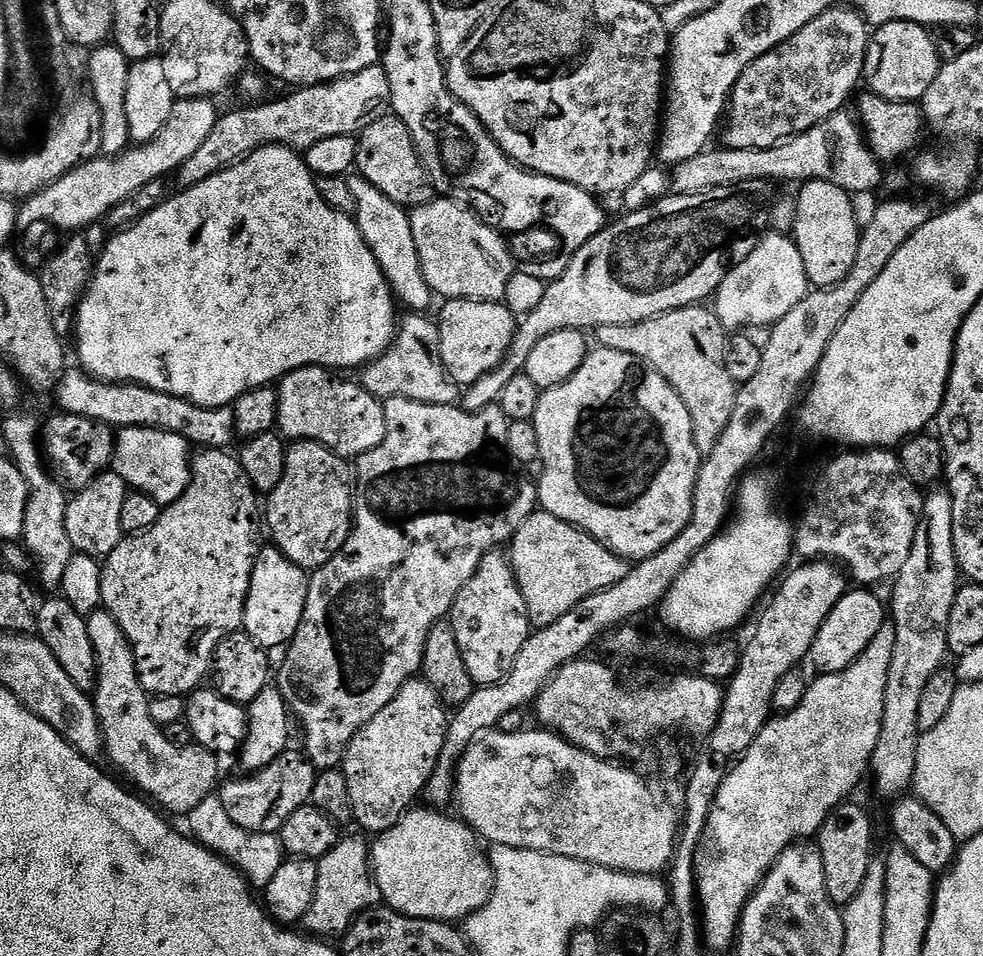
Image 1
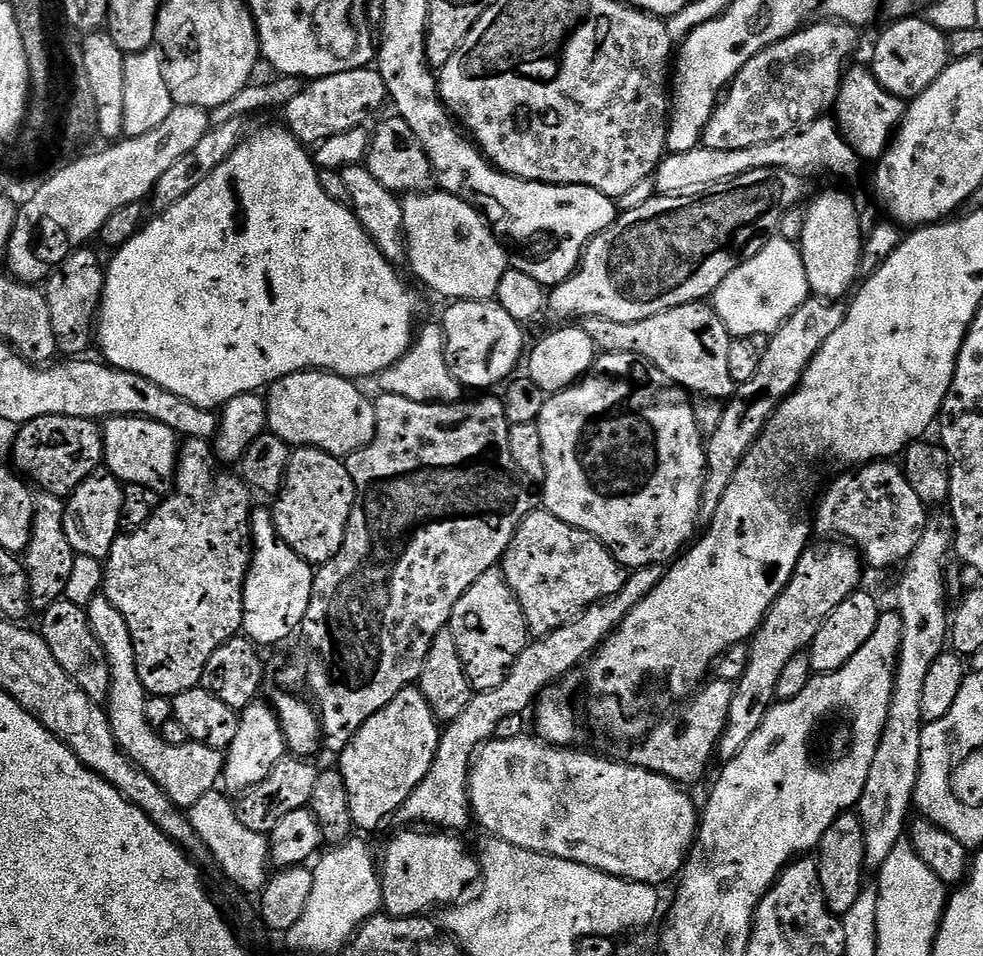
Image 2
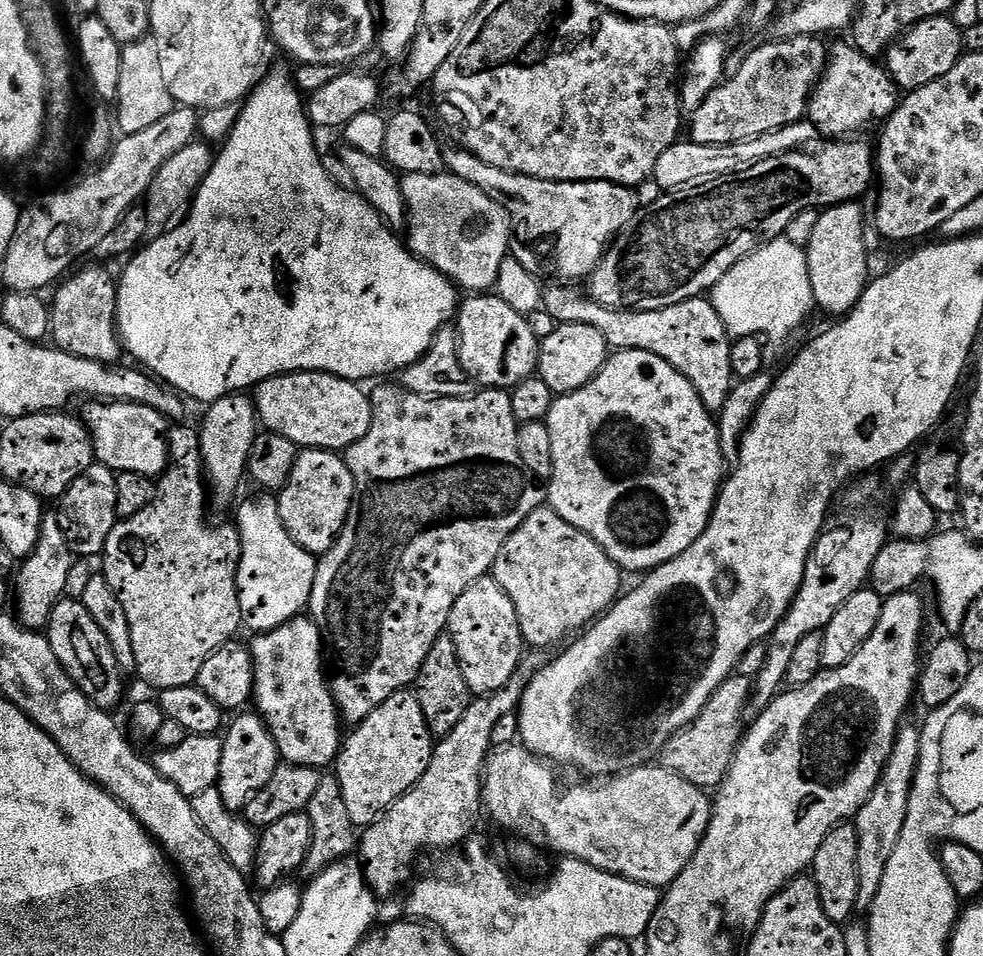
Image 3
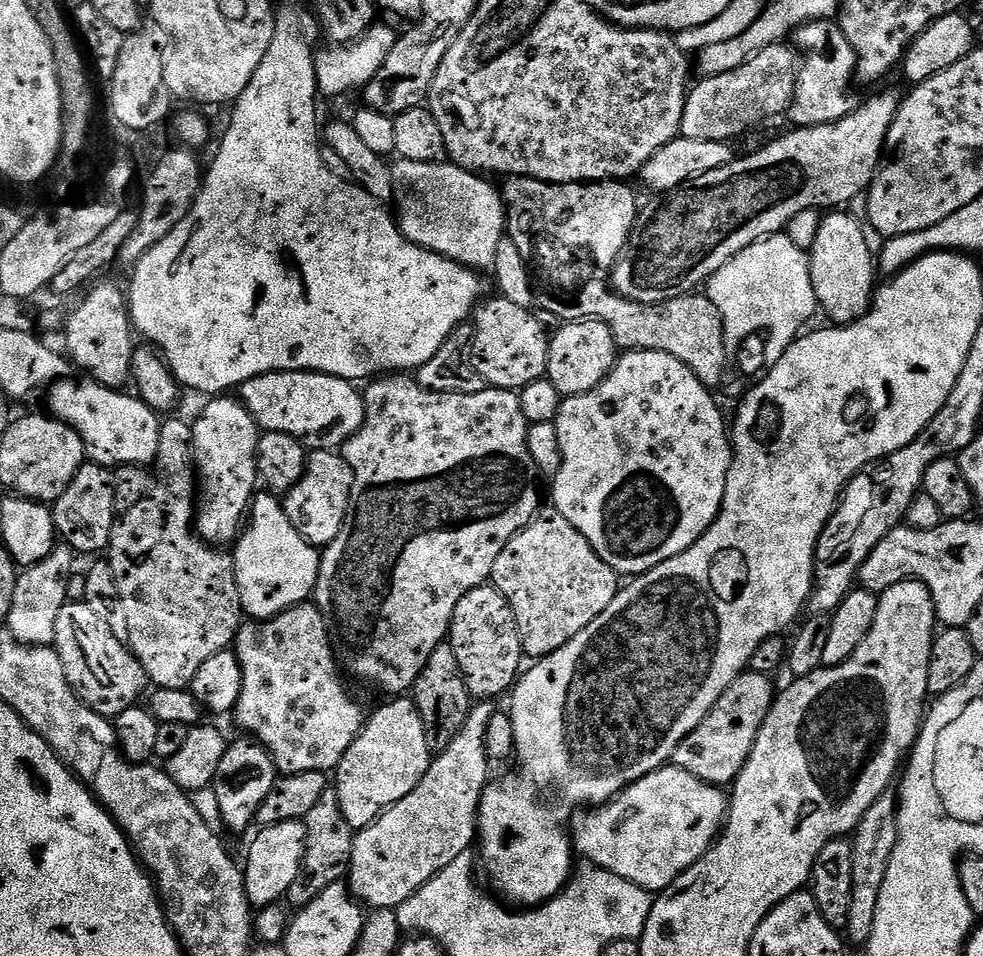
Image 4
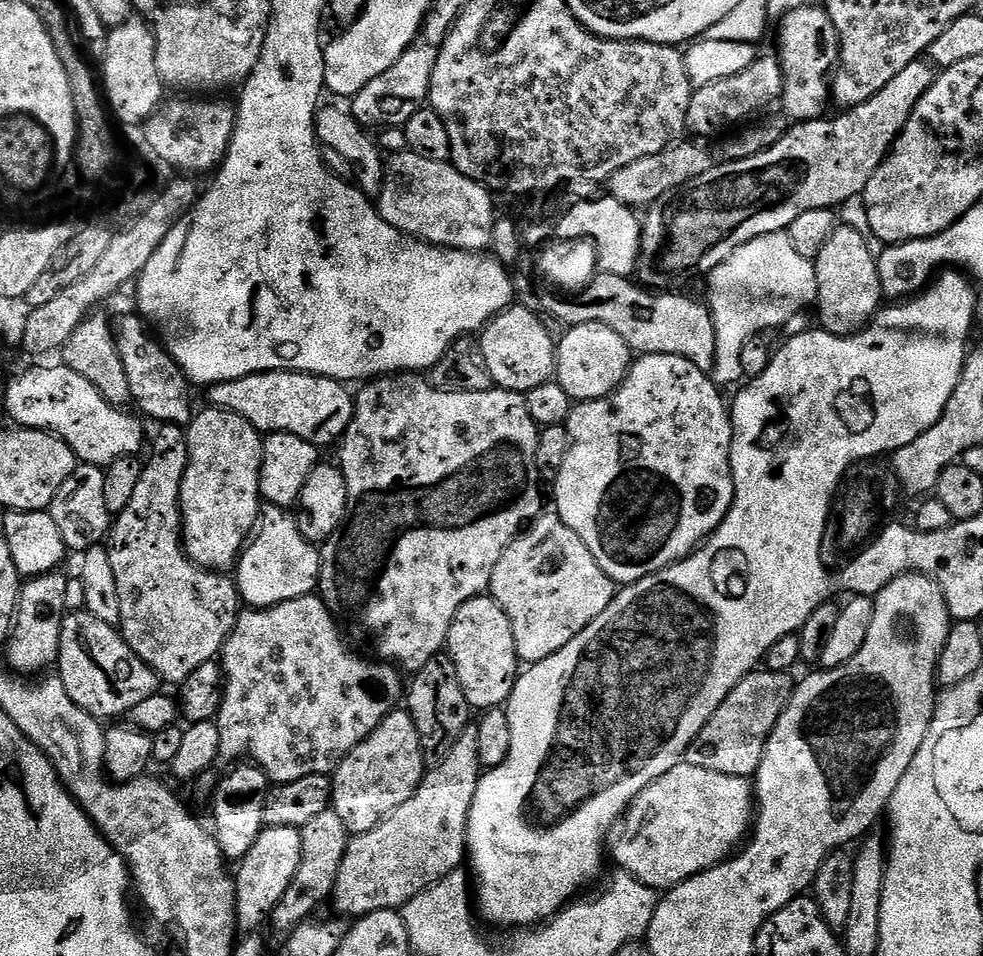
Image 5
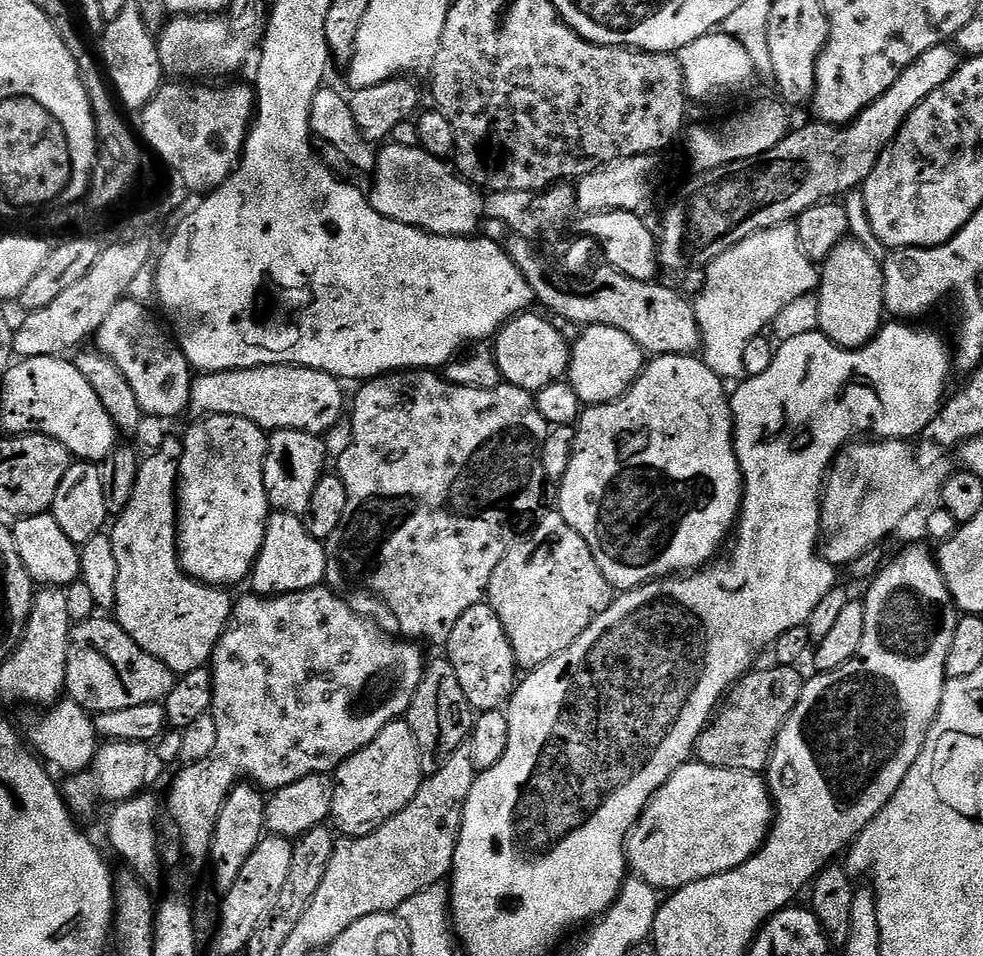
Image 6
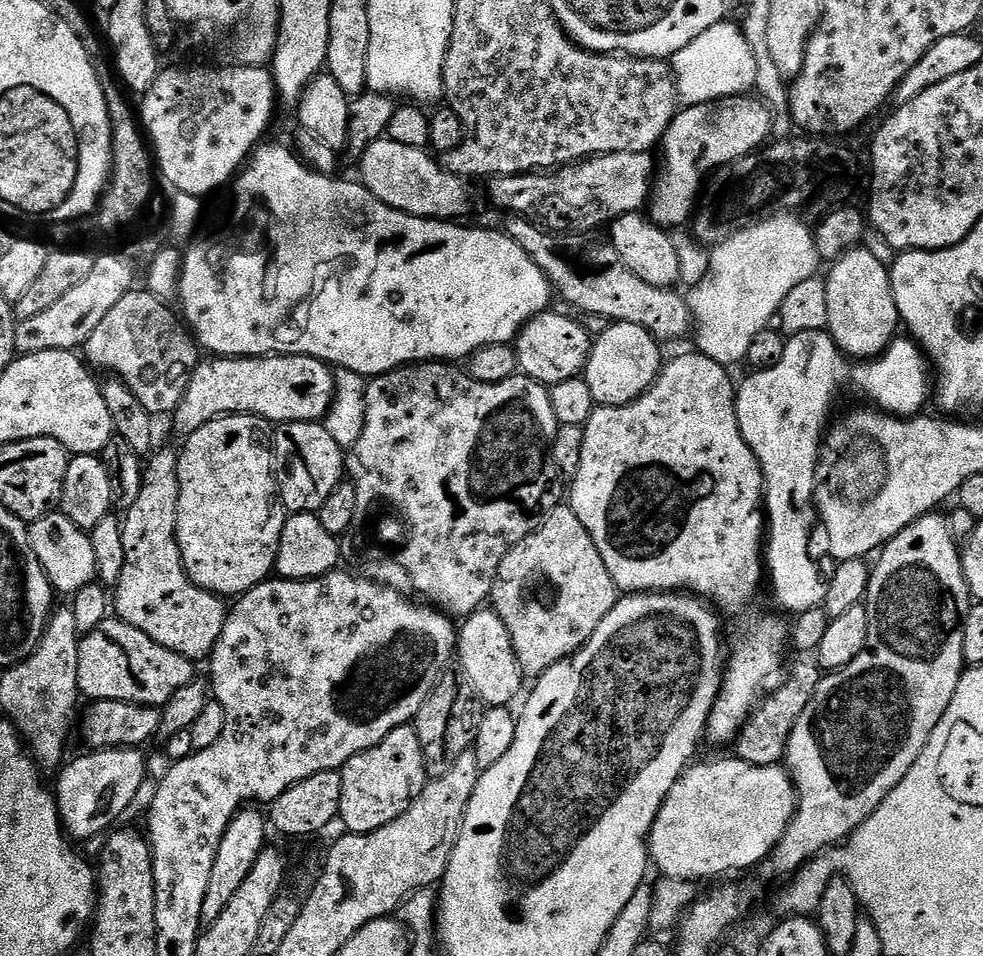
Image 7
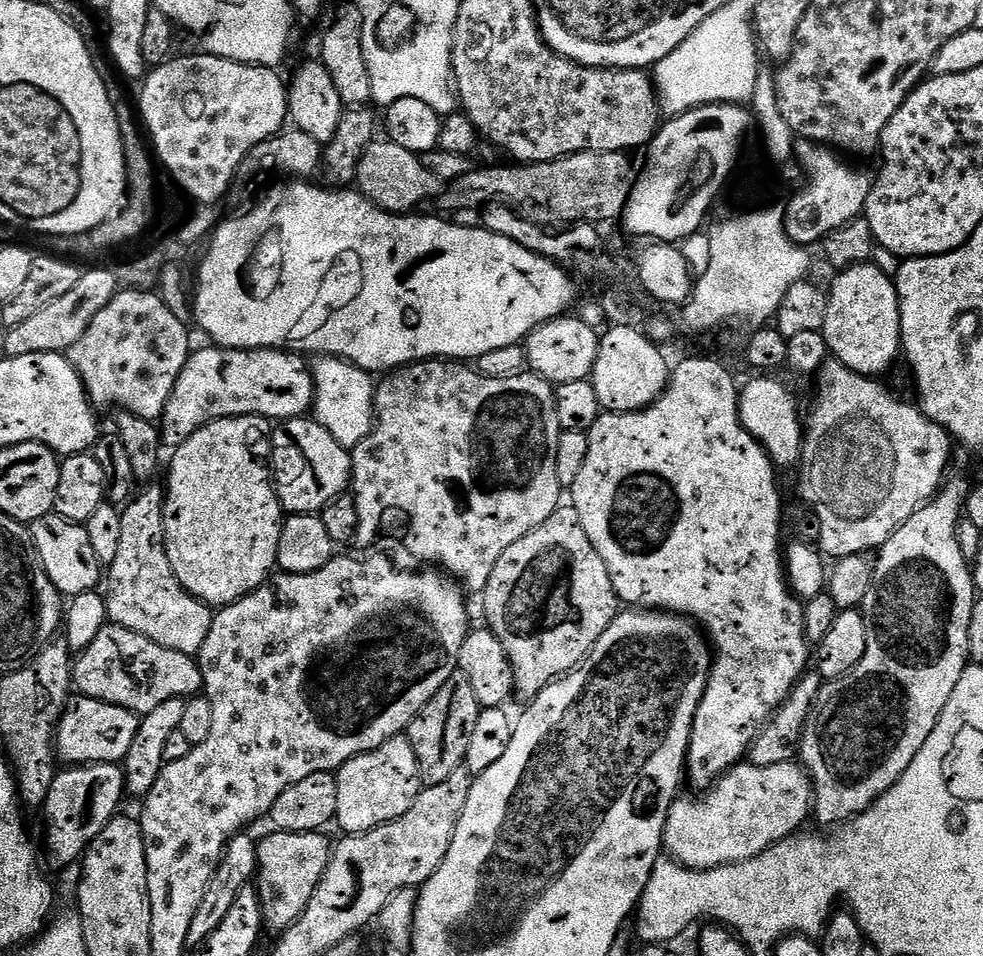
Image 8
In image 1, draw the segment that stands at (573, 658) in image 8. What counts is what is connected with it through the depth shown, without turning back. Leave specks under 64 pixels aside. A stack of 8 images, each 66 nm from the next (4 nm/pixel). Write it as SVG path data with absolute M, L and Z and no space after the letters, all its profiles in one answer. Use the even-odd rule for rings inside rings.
M535 511L515 529L510 541L510 559L518 590L526 602L529 621L536 628L545 628L550 626L550 622L558 622L562 614L570 614L570 610L574 610L586 598L614 586L614 582L622 582L622 578L626 578L630 564L622 557L614 555L606 546L602 546L602 542L598 542L589 532L583 532L549 512Z

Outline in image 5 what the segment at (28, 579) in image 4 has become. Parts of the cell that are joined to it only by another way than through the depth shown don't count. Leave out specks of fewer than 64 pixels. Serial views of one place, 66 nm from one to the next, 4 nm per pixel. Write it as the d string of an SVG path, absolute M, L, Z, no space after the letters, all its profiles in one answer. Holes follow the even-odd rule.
M57 570L45 576L33 576L23 585L20 592L20 606L16 611L16 623L6 645L6 663L17 674L28 672L47 673L48 667L60 659L60 643L64 633L64 617L69 610L66 604L66 588L69 577Z

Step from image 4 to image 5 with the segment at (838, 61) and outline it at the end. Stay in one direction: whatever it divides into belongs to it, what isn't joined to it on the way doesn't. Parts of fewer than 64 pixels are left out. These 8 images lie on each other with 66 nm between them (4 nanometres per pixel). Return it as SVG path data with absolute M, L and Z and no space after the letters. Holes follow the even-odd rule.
M809 2L806 5L798 6L796 9L790 9L789 12L785 13L778 20L778 25L780 25L780 52L778 51L778 59L780 62L780 69L782 70L782 94L778 101L779 107L784 107L784 112L789 116L789 121L792 122L803 122L805 120L819 120L825 115L824 107L829 107L830 104L830 81L832 78L832 73L840 58L840 39L838 34L834 30L834 22L830 18L827 7L821 6L820 8L815 2Z

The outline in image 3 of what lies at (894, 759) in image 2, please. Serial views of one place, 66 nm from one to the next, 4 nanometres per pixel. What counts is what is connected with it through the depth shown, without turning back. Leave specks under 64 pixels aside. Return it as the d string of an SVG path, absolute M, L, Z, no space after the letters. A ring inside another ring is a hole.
M901 723L900 729L896 732L894 746L890 750L890 758L886 758L884 769L870 794L870 798L866 798L866 802L857 810L854 817L856 833L858 834L858 902L856 906L860 910L868 910L874 902L875 894L882 884L884 873L886 873L886 866L889 865L890 858L893 857L894 848L898 845L898 840L908 817L910 790L920 761L920 728L908 723Z

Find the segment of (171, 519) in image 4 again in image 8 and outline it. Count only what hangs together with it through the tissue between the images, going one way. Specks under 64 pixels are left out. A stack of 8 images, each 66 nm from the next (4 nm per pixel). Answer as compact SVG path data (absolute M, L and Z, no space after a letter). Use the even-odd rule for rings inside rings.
M156 486L145 487L148 489L141 496L139 493L123 509L120 517L122 542L118 542L118 554L106 572L107 619L123 628L136 629L146 638L158 642L158 646L196 654L210 634L214 612L209 605L195 600L180 585L170 566L170 558L164 545L166 492L163 487L152 487Z

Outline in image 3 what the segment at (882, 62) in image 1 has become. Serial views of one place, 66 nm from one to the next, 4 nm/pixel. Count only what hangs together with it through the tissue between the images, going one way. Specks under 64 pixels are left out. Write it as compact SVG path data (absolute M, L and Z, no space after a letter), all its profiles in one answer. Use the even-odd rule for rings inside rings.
M945 14L926 18L899 36L888 47L886 67L897 89L909 93L942 78L942 74L950 74L950 70L954 70L954 66L965 52L963 31L951 15Z

